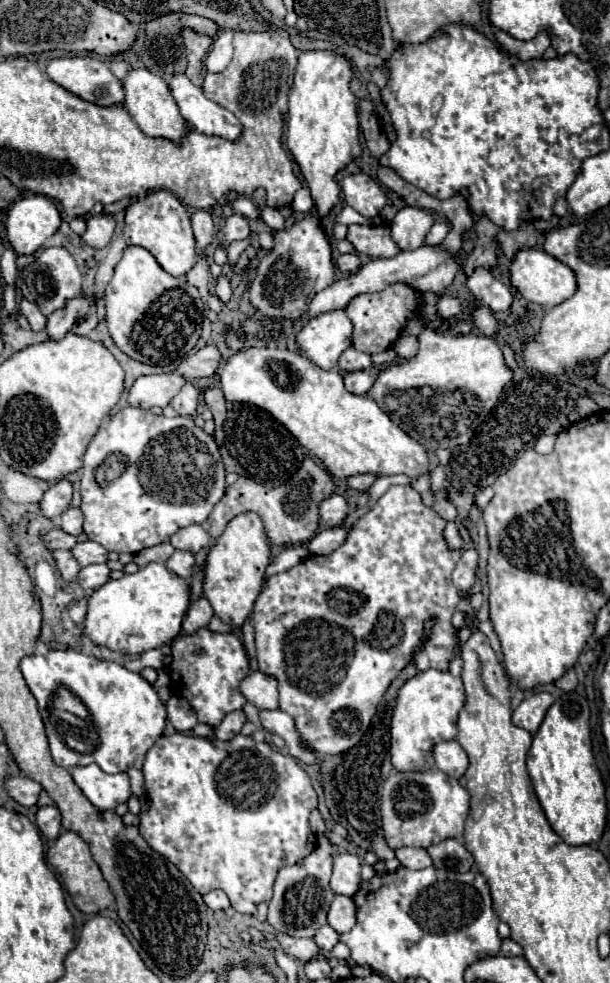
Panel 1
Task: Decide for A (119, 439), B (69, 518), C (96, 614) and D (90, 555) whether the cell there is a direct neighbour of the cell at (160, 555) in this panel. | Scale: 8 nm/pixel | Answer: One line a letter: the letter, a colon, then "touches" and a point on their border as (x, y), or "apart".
A: touches (151, 547)
B: apart
C: touches (153, 561)
D: apart

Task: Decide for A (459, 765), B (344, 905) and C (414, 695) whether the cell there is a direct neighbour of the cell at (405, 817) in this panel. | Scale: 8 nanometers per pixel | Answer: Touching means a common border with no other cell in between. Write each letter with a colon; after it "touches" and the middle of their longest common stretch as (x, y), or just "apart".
A: touches (446, 773)
B: apart
C: touches (414, 770)

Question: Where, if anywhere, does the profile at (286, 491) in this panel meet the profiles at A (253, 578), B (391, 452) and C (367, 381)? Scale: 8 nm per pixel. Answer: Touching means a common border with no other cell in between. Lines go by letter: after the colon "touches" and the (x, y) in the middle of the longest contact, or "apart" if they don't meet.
A: touches (258, 517)
B: touches (322, 464)
C: apart

